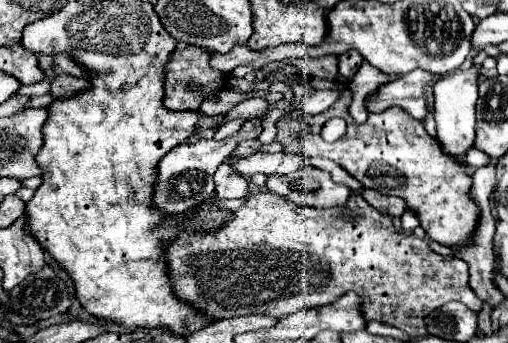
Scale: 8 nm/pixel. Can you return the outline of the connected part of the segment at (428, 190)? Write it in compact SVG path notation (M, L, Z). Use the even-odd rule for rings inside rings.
M343 89L337 105L333 105L327 113L323 113L325 116L316 117L315 122L320 124L314 125L311 135L293 137L295 129L291 119L287 123L277 125L279 129L277 141L285 145L285 153L323 155L327 159L333 159L337 165L341 165L365 187L379 189L387 195L403 197L407 207L419 215L421 227L427 231L427 235L433 241L447 247L461 247L467 241L471 241L481 211L475 199L471 197L473 179L467 173L467 167L449 155L445 157L435 137L431 137L425 131L423 121L413 119L405 109L389 107L383 113L369 113L367 123L357 125L349 115L349 103L351 103L351 91ZM333 117L347 121L347 133L335 143L325 143L319 137L320 130L326 121Z

